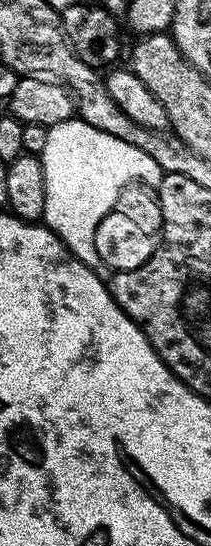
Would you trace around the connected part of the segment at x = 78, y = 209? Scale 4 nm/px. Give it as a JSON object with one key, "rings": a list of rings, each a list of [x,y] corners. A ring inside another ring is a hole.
{"rings":[[[76,116],[68,122],[48,127],[46,148],[38,157],[46,180],[43,225],[63,240],[68,251],[79,262],[94,271],[103,271],[105,265],[95,247],[95,230],[99,222],[118,206],[117,202],[125,186],[143,184],[148,188],[159,187],[160,181],[165,176],[163,168],[158,164],[158,160],[154,160],[154,156],[146,156],[142,148],[134,148],[134,144],[126,144],[126,140],[118,140],[118,136],[110,136],[110,132],[98,132],[98,128],[94,128],[88,122],[81,122]]]}

